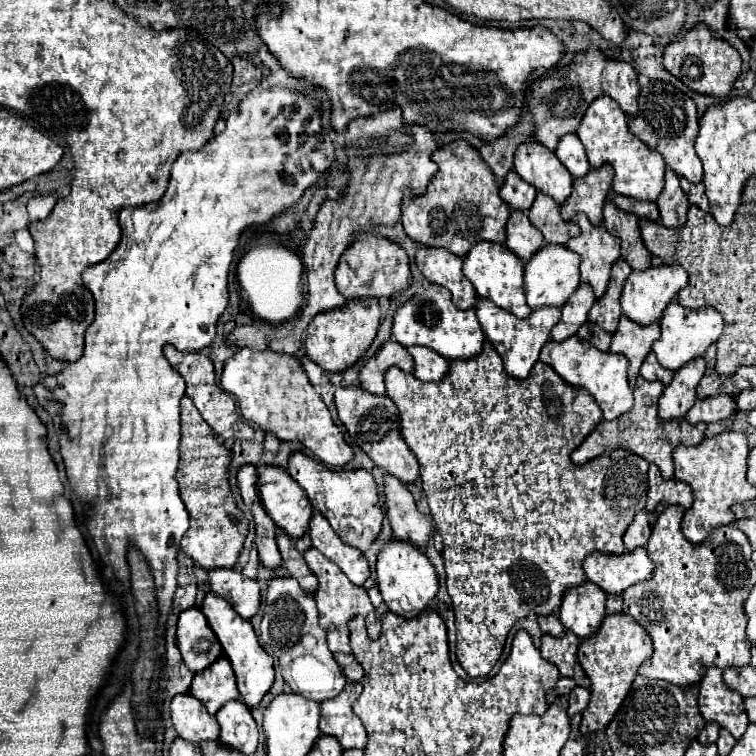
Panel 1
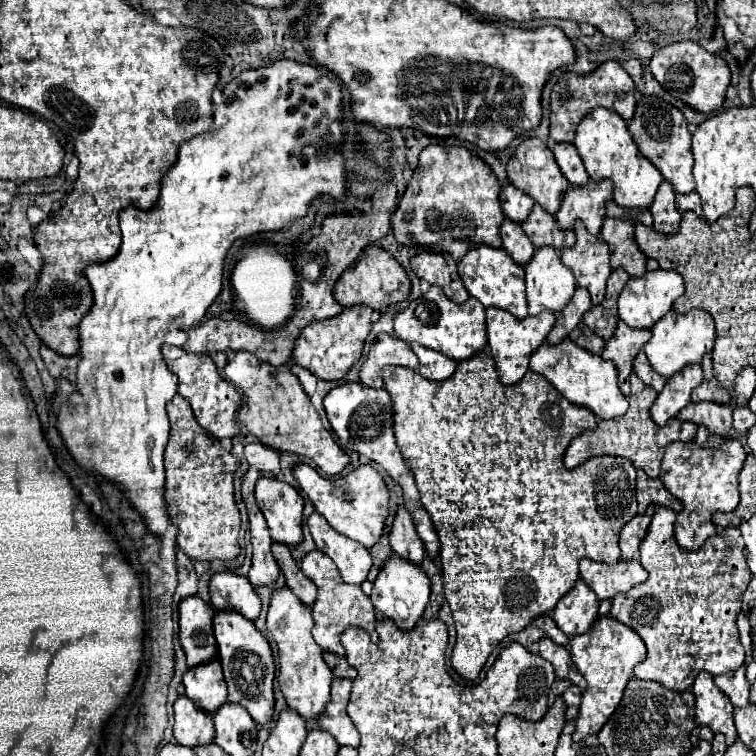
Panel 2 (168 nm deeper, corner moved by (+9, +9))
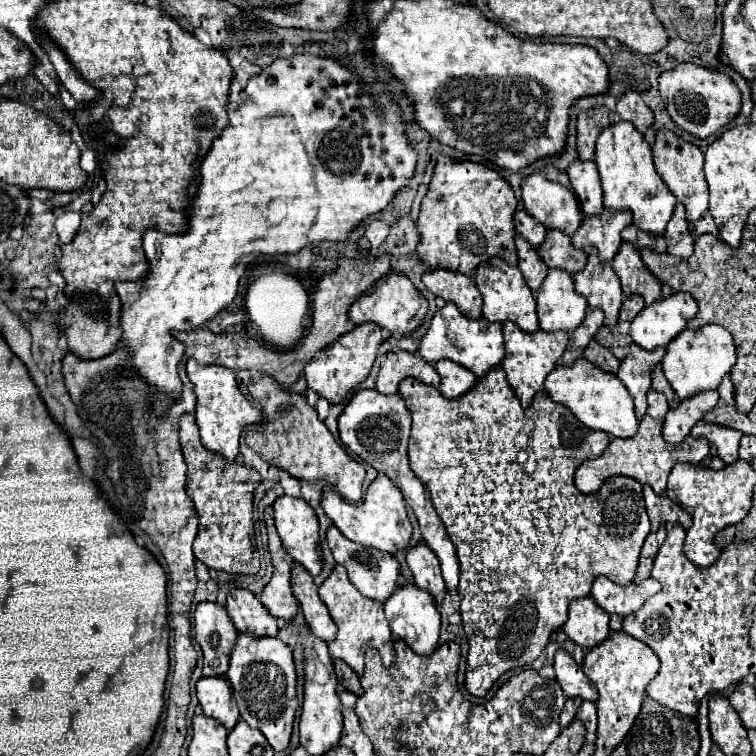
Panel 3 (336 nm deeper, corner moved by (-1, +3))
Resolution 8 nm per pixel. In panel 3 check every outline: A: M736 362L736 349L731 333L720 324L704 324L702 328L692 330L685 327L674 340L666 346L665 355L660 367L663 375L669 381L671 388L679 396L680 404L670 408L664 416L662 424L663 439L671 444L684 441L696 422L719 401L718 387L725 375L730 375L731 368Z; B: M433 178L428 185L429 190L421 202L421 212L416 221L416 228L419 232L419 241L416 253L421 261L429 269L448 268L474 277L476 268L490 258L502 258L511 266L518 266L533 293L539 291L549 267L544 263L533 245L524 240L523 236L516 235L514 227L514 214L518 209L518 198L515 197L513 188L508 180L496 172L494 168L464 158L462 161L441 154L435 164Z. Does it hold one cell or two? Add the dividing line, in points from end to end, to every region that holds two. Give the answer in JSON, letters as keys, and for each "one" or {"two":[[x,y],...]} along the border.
{"A":{"two":[[717,389],[703,389],[680,400]]},"B":{"two":[[515,234],[513,241],[518,265]]}}

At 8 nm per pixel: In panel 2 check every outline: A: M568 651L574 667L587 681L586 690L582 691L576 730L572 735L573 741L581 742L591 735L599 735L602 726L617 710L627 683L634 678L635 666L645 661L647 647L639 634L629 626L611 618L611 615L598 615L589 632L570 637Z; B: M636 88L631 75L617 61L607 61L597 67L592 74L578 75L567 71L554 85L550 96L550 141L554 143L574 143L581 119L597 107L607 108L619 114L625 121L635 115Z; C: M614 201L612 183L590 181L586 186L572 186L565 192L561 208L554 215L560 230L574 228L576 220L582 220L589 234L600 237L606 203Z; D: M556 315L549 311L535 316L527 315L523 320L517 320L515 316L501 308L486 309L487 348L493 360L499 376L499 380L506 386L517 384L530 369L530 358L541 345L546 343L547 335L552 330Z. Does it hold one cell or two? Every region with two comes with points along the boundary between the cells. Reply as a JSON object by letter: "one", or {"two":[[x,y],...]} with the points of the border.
{"A":"one","B":"one","C":"one","D":"one"}

